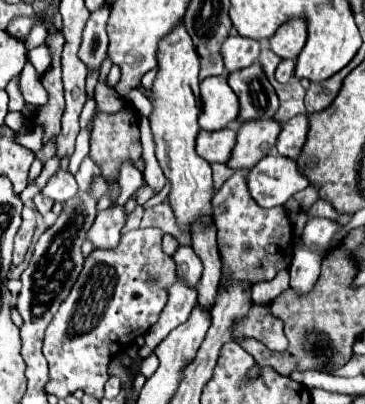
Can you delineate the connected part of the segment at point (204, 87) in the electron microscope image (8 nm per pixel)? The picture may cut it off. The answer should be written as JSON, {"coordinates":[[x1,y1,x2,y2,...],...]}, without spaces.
{"coordinates":[[207,77,201,81,199,125,205,131,221,131,239,117,239,99,225,77]]}

